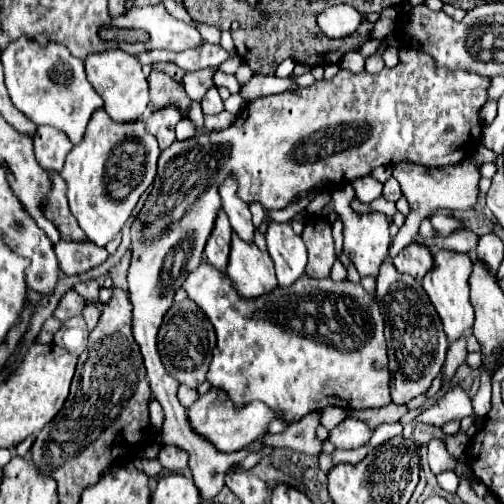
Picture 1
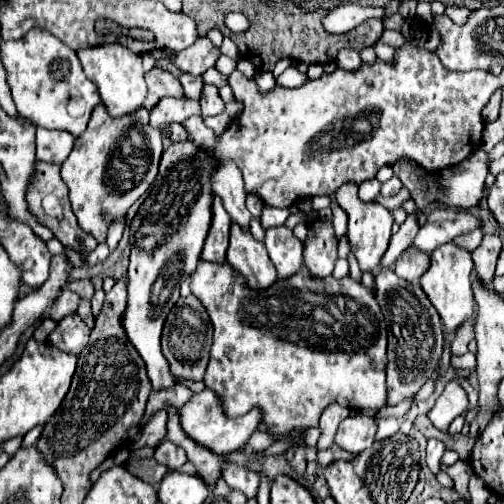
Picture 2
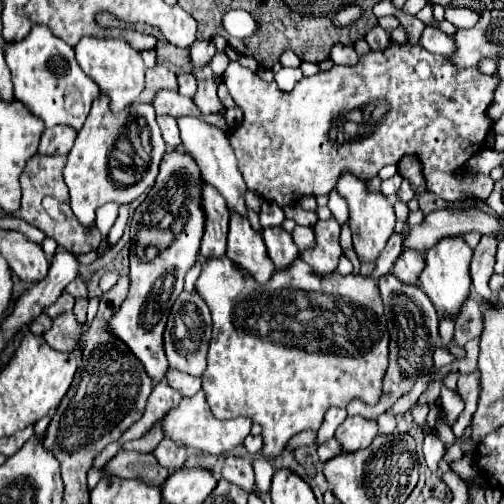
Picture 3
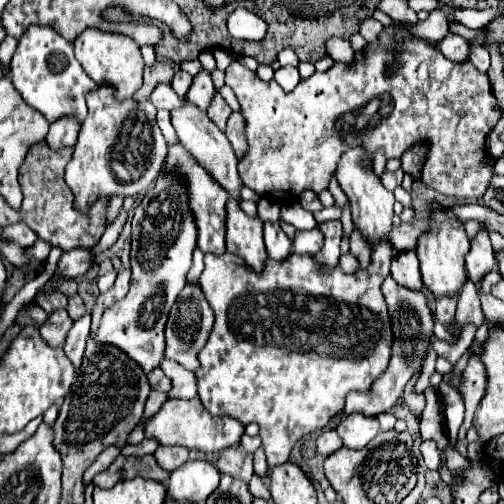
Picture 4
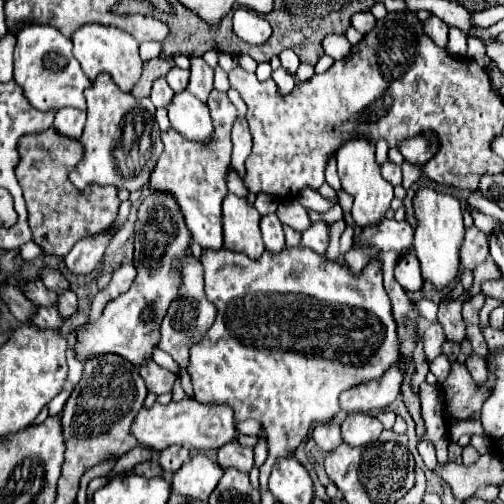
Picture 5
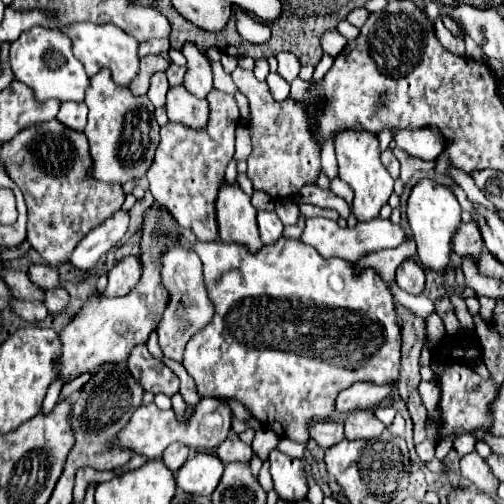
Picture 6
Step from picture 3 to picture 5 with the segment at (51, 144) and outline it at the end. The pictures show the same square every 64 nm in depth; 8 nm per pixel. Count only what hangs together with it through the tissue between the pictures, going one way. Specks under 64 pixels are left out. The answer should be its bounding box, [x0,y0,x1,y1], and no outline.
[54,108,86,138]

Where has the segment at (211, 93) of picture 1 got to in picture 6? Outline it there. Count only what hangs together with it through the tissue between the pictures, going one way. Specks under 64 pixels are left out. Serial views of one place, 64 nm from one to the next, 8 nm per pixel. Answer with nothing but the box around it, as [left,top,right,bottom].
[180,42,212,98]

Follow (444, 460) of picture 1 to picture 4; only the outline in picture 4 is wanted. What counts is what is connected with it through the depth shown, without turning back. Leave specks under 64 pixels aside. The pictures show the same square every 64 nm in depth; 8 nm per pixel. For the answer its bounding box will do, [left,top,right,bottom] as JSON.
[420,442,440,470]

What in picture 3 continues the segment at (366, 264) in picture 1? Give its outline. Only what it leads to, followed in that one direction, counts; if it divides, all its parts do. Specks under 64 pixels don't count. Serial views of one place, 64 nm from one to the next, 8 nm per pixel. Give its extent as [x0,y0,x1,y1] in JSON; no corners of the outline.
[336,172,396,262]

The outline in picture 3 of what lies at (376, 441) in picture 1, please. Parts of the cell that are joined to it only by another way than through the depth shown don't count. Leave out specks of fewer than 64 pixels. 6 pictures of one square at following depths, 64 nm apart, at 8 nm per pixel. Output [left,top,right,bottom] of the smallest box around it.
[378,412,396,434]

